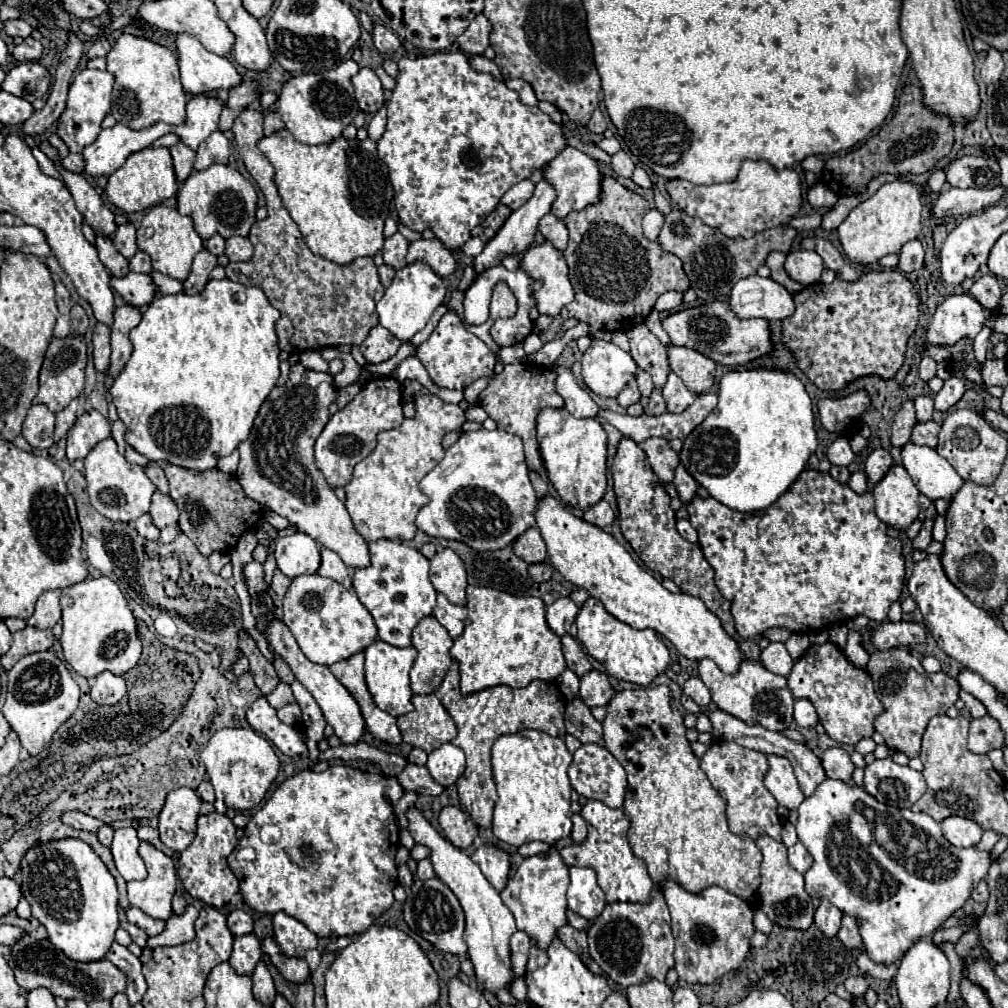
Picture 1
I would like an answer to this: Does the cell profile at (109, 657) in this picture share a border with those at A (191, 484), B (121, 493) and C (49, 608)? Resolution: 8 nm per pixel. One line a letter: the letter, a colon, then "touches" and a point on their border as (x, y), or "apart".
A: apart
B: apart
C: touches (60, 605)

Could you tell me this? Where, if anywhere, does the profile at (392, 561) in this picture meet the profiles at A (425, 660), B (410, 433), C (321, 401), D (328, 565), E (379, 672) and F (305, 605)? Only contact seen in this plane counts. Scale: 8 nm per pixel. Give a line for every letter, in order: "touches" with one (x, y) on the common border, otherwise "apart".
A: touches (416, 625)
B: touches (389, 539)
C: touches (369, 559)
D: touches (351, 581)
E: touches (393, 644)
F: touches (368, 611)

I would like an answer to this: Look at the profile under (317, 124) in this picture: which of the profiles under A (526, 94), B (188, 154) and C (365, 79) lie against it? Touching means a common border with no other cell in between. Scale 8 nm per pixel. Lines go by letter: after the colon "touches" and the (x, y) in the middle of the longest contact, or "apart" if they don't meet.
A: apart
B: apart
C: touches (355, 90)

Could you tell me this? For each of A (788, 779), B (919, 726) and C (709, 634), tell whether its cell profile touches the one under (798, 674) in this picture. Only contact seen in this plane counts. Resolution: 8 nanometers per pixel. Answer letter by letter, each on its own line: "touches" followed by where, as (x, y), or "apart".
A: apart
B: touches (876, 696)
C: apart

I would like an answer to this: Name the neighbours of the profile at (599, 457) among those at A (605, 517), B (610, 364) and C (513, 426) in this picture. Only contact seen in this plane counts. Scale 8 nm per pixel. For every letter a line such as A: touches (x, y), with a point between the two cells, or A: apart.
A: touches (591, 506)
B: apart
C: touches (536, 435)

